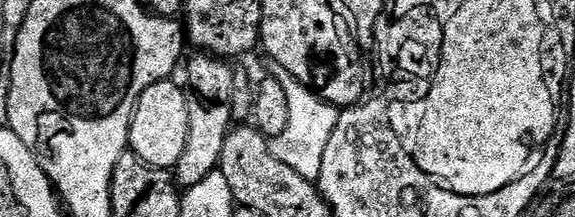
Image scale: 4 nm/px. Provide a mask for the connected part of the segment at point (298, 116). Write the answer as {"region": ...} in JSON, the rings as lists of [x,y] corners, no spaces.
{"region":[[[288,75],[281,77],[283,91],[287,91],[288,122],[287,131],[283,135],[272,138],[269,151],[279,159],[279,163],[287,163],[303,179],[317,182],[319,171],[323,167],[323,151],[327,151],[327,142],[331,140],[331,131],[335,131],[339,116],[338,106],[329,105],[321,97],[317,97],[297,77]]]}

